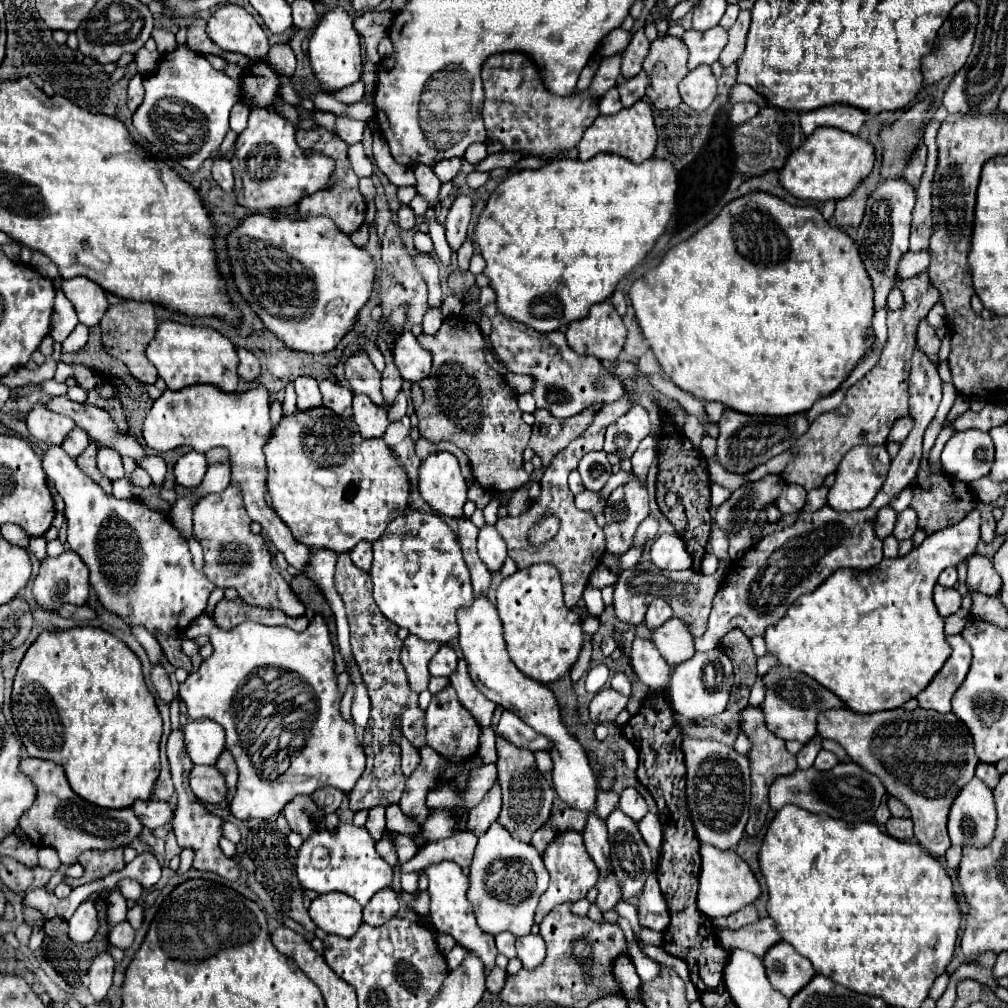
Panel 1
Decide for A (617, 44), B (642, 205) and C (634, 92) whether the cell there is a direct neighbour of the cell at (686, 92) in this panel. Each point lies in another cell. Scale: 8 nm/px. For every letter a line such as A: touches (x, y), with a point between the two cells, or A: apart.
A: apart
B: apart
C: apart

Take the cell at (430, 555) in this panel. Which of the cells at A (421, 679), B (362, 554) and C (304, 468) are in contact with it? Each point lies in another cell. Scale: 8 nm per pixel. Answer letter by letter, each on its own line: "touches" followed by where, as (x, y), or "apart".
A: touches (425, 640)
B: touches (372, 557)
C: touches (388, 523)

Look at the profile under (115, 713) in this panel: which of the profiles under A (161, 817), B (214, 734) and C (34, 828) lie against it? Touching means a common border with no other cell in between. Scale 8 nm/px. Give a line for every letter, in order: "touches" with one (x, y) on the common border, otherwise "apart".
A: touches (141, 799)
B: apart
C: touches (75, 791)

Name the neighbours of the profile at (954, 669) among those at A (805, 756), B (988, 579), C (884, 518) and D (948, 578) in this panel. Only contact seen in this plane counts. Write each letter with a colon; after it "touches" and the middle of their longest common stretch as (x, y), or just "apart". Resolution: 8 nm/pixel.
A: apart
B: apart
C: apart
D: apart

